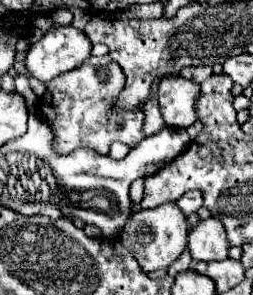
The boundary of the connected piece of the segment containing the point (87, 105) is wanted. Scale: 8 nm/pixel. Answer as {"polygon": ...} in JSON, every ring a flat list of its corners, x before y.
{"polygon":[[110,55,90,57,78,69,58,75,46,83,46,93,40,97,40,109,52,129,52,149,58,155,72,153,74,149,88,147,96,153,108,153,112,141,122,141,136,147,142,133,143,109,115,110,116,95,124,87,124,73]]}

